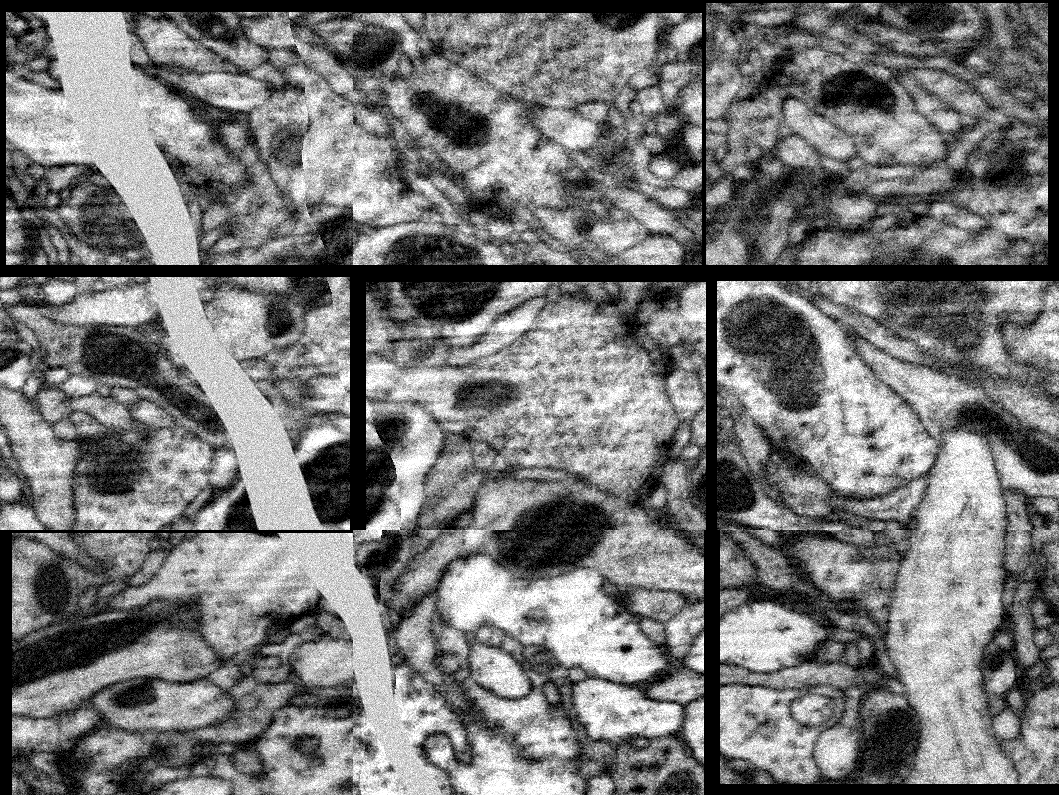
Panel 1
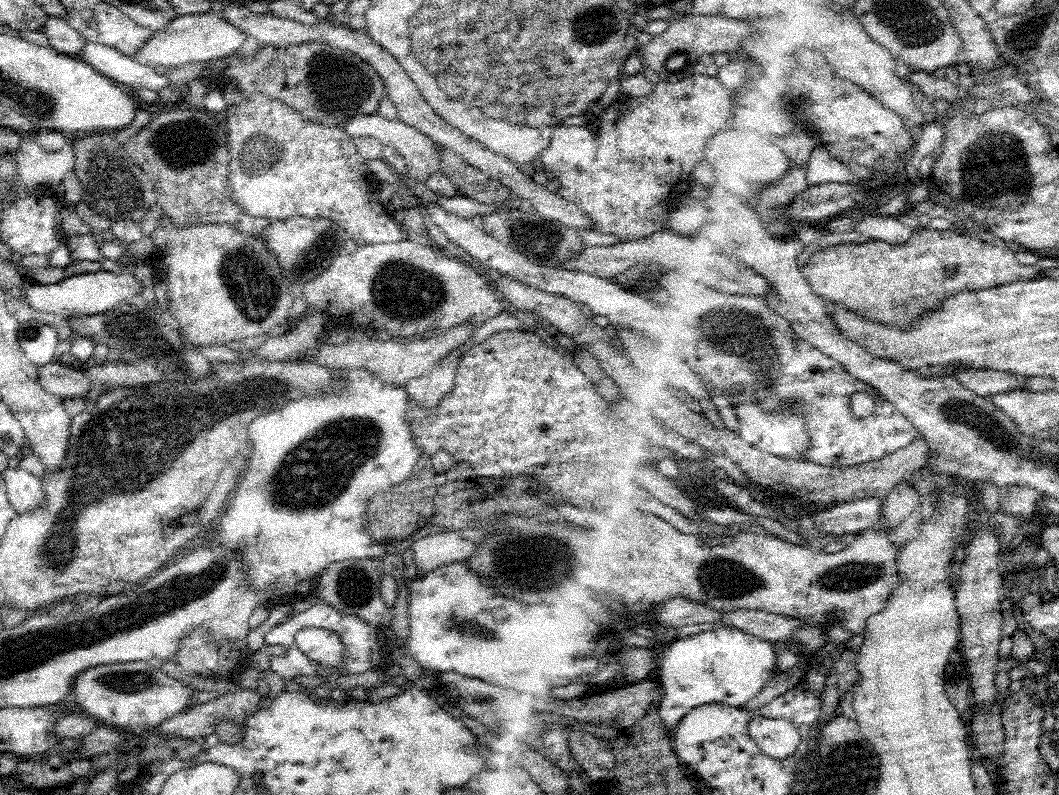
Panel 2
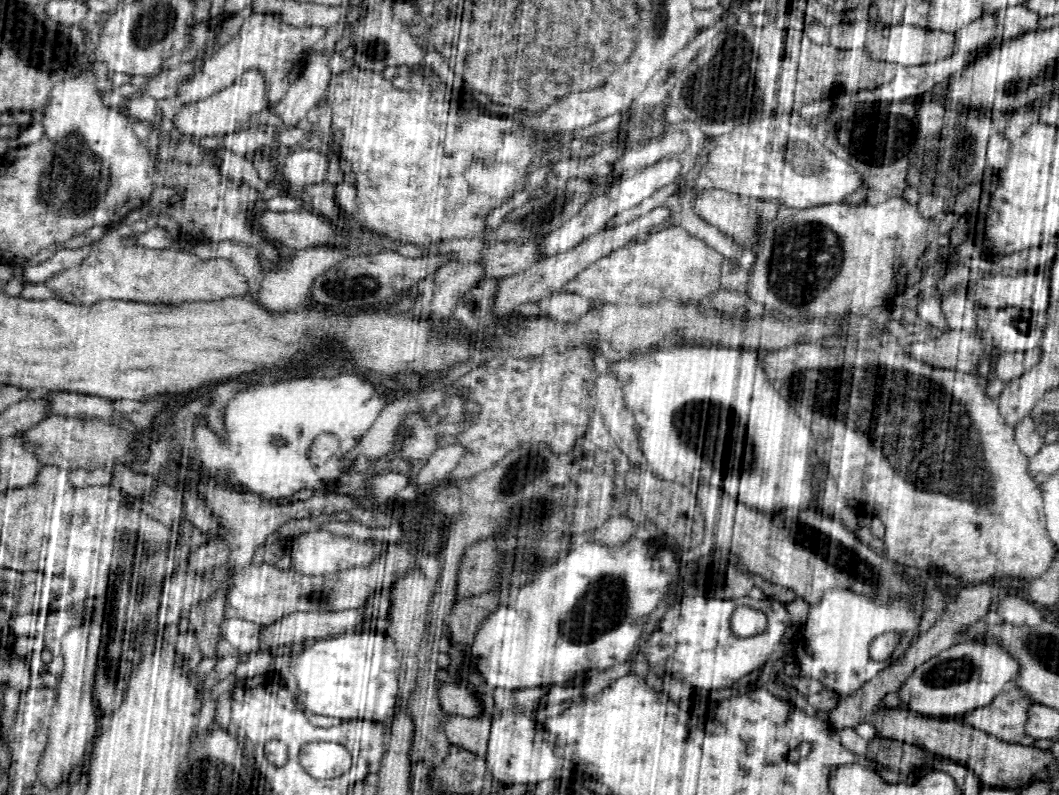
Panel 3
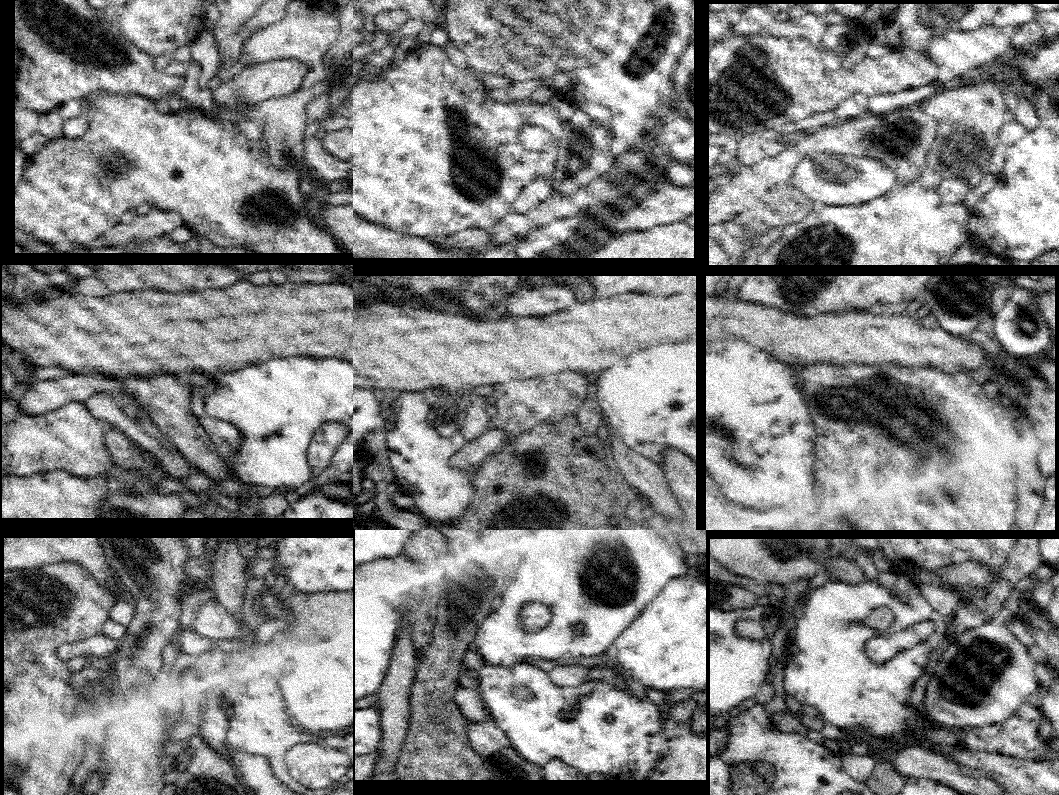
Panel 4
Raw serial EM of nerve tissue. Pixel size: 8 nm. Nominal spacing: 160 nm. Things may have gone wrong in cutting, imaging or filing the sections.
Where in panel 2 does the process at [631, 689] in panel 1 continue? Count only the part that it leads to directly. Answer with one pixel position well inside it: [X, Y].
[729, 667]

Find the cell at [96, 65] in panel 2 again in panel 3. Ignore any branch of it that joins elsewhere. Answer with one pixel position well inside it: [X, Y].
[981, 32]

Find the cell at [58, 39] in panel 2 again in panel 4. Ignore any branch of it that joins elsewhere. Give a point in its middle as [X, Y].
[1057, 22]

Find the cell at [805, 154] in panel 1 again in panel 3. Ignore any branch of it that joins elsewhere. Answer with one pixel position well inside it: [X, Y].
[308, 167]

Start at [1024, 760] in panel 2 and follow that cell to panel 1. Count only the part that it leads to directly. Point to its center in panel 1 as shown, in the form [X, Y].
[1052, 761]

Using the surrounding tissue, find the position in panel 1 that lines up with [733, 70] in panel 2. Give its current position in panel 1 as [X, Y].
[754, 35]

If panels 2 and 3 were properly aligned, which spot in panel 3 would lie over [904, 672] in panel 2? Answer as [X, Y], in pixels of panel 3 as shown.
[158, 682]

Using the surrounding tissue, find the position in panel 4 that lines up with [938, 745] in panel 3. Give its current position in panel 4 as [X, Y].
[932, 756]

